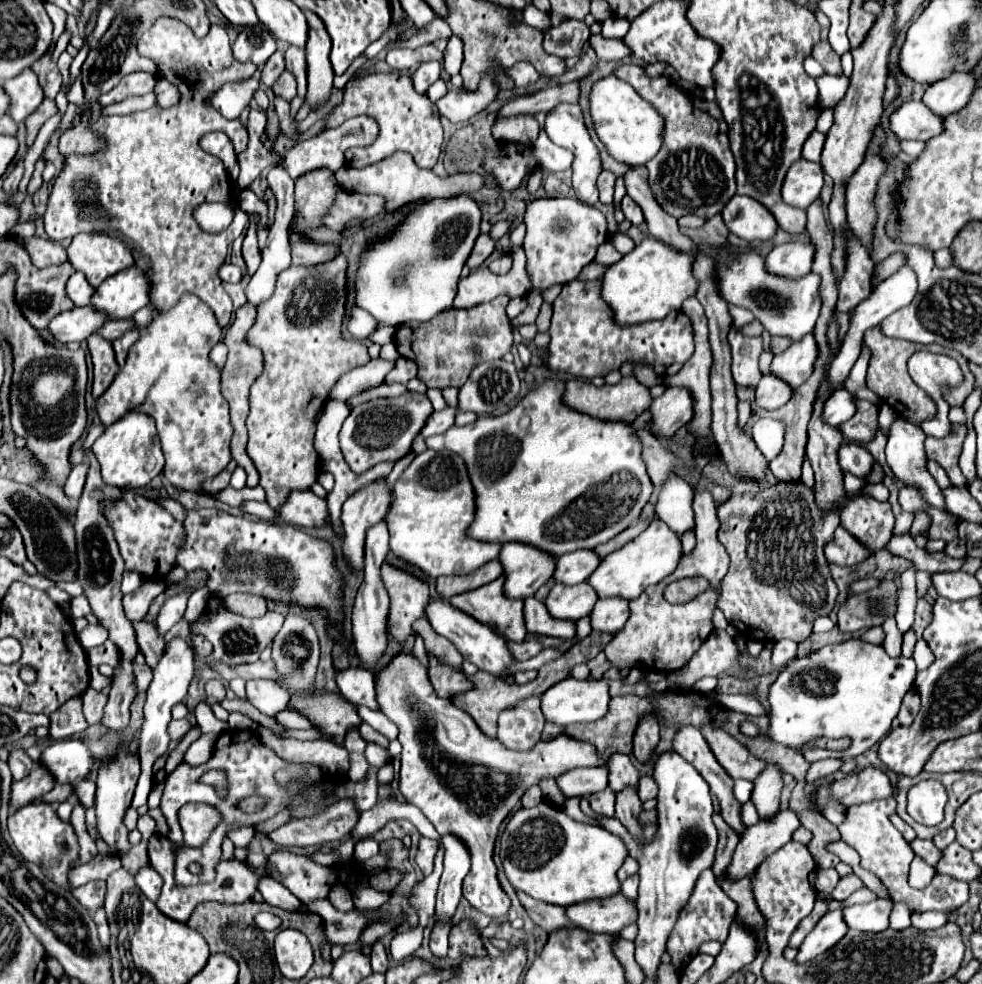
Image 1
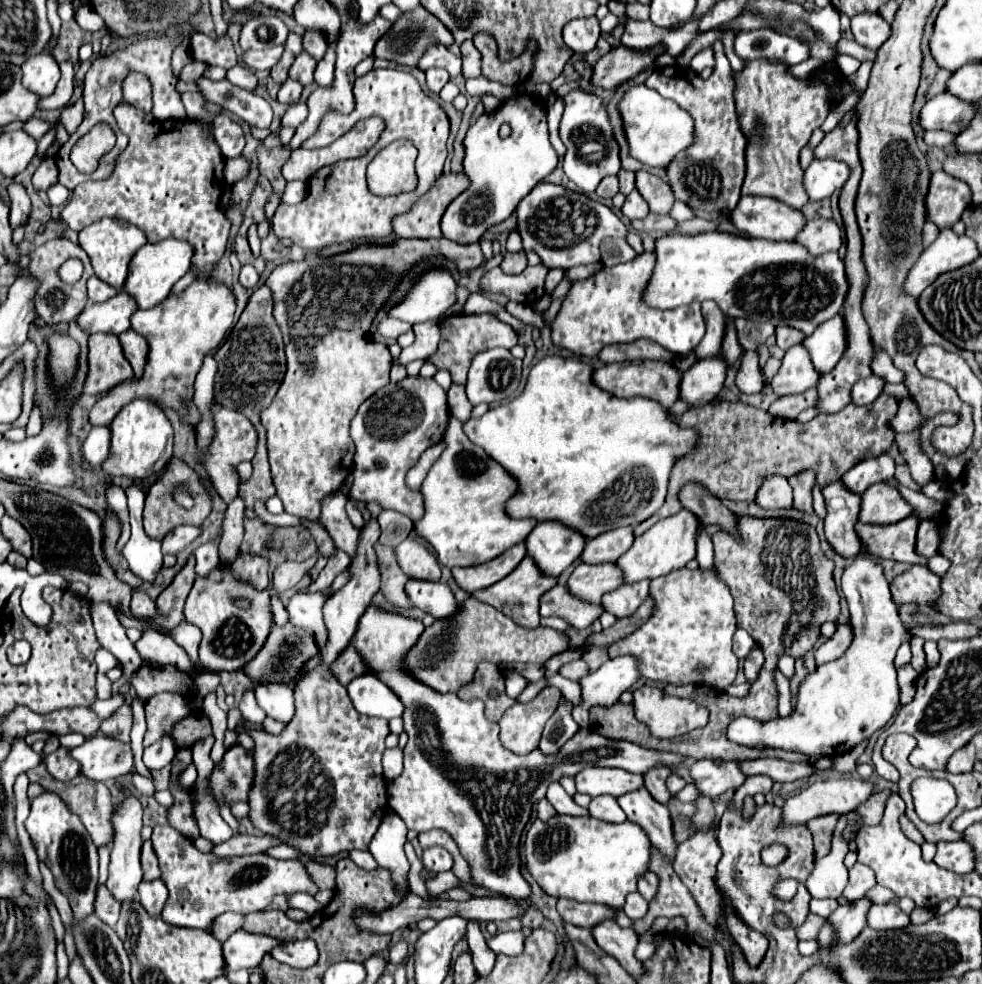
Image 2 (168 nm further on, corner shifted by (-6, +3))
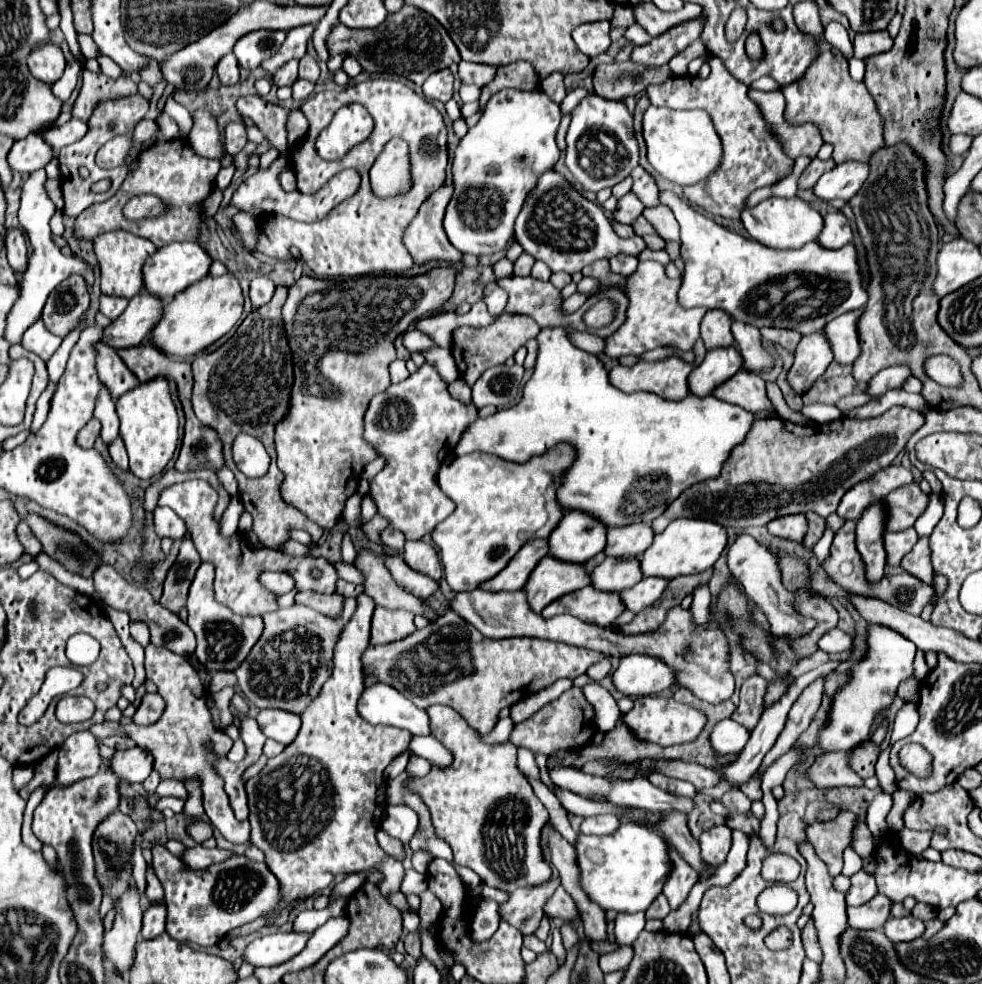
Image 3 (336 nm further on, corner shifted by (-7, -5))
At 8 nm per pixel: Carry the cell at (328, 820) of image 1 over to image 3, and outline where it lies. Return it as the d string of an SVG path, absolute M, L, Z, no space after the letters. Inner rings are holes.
M201 844L193 846L193 848L187 848L183 854L181 854L181 860L193 868L193 870L201 870L201 868L207 868L211 864L217 864L217 862L223 862L227 860L229 856L233 856L231 852L227 850L219 850L219 848L213 848L213 850L207 850L203 848Z

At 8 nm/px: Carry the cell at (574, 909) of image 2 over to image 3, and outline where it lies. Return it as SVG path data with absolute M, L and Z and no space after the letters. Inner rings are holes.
M561 886L555 890L555 894L549 898L549 902L545 902L543 910L547 916L553 916L553 918L557 916L557 918L563 918L565 922L571 922L577 916L575 902L569 898L569 894Z

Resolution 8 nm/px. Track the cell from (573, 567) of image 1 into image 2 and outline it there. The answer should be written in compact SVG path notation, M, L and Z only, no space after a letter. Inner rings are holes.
M616 528L608 534L600 534L586 542L580 560L584 564L606 564L616 562L634 542L632 528Z

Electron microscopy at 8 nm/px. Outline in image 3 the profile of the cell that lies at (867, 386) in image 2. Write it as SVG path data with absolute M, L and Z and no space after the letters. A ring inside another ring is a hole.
M897 364L897 366L889 366L885 370L881 370L879 374L873 376L873 380L869 382L869 394L871 396L883 396L887 390L899 388L907 378L911 376L909 366Z

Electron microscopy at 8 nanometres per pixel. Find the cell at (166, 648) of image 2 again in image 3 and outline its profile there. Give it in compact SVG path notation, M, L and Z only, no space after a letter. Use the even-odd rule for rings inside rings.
M133 620L133 622L131 622L131 636L133 636L141 646L147 646L147 644L149 644L149 630L147 630L147 626L143 626L141 620Z

